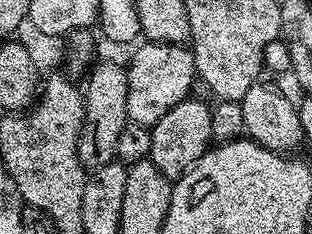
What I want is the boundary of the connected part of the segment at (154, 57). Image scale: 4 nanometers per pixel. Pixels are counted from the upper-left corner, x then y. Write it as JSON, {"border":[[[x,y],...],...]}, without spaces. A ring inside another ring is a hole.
{"border":[[[144,41],[143,46],[134,47],[135,55],[131,63],[126,63],[128,119],[145,127],[152,127],[171,108],[186,99],[192,92],[191,85],[196,85],[195,57],[186,45],[169,46],[162,42]]]}

